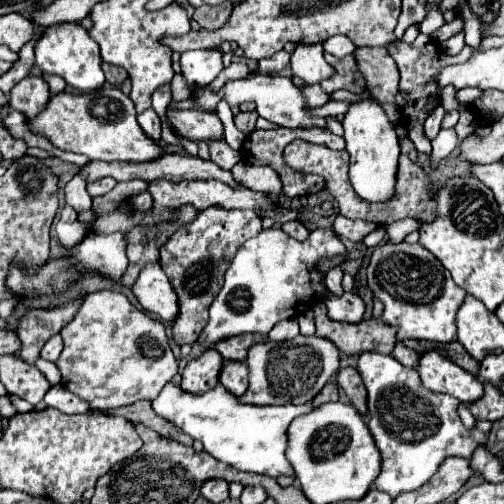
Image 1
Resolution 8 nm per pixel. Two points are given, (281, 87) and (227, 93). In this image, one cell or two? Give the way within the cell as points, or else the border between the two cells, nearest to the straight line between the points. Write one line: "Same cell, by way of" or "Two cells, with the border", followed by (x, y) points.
Same cell, by way of (254, 90)

